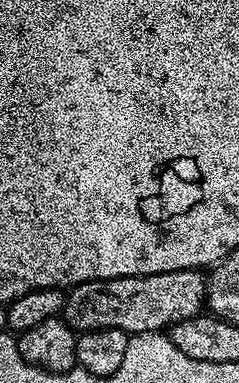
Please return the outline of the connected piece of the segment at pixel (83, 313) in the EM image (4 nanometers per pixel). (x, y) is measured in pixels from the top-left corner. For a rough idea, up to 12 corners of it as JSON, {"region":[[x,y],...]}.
{"region":[[195,268],[91,280],[64,297],[73,332],[164,332],[201,315]]}

